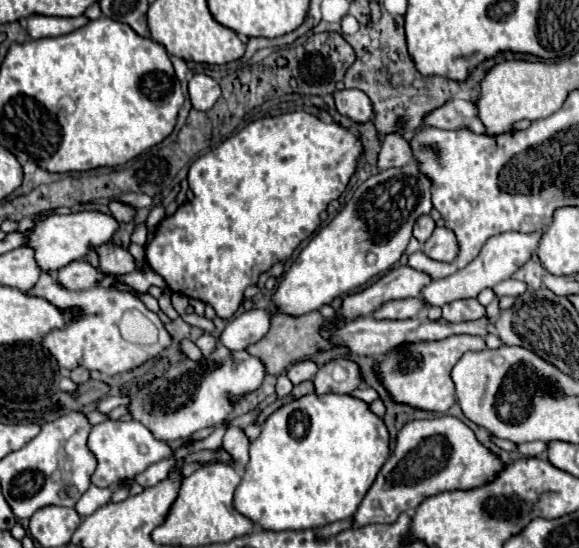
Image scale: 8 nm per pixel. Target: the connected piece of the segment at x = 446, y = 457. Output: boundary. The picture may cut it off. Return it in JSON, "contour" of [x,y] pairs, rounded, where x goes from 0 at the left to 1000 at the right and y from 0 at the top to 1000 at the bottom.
{"contour":[[[760,759],[746,766],[712,766],[684,792],[684,814],[674,836],[653,861],[642,891],[618,923],[611,960],[677,953],[694,934],[718,931],[722,920],[750,901],[770,894],[815,894],[839,887],[870,858],[860,828],[846,825],[822,792],[784,759]]]}

